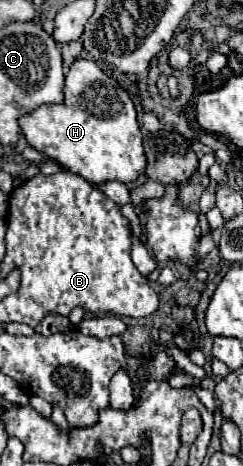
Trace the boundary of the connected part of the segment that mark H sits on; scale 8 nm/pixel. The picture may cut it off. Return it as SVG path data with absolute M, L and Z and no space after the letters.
M78 59L68 69L64 103L42 105L30 115L24 115L20 119L20 129L28 145L94 185L106 181L132 183L146 167L134 103L112 77L104 75L102 69L88 59Z

